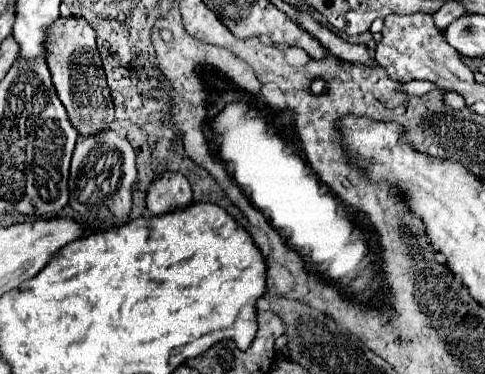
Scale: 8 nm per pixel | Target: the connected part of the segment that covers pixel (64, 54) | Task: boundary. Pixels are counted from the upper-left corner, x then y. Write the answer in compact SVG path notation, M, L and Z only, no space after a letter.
M60 17L46 31L46 61L56 85L56 93L64 103L72 125L80 135L94 135L114 119L114 103L106 85L104 69L96 49L94 29L82 17Z

